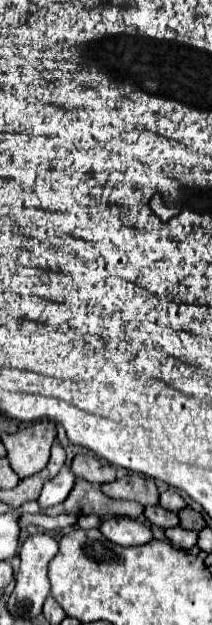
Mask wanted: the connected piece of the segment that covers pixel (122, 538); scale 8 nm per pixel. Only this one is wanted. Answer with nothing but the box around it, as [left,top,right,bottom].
[100,517,152,547]

